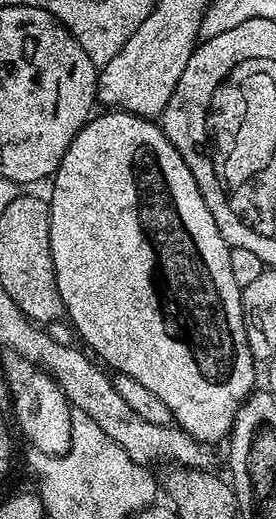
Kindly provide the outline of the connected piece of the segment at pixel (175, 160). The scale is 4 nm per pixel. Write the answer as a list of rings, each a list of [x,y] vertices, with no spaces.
[[[107,109],[102,113],[104,115],[96,114],[88,119],[86,125],[77,133],[77,137],[73,137],[65,157],[61,157],[61,165],[55,170],[53,182],[50,184],[52,185],[49,202],[53,265],[57,273],[57,289],[61,293],[66,318],[77,332],[78,338],[80,335],[88,343],[86,346],[112,372],[133,377],[133,381],[141,381],[145,389],[150,389],[155,396],[161,397],[161,401],[165,401],[165,405],[169,405],[171,418],[182,431],[189,433],[199,443],[216,445],[215,443],[221,442],[222,439],[224,442],[230,436],[237,409],[257,387],[255,383],[257,360],[250,353],[243,320],[241,305],[243,292],[237,281],[233,281],[233,273],[229,266],[231,248],[228,247],[225,237],[221,237],[221,229],[217,229],[217,221],[213,221],[213,213],[209,213],[209,205],[205,205],[205,197],[201,197],[201,189],[197,189],[197,181],[193,181],[193,173],[189,173],[189,165],[185,165],[173,141],[165,137],[162,126],[156,120],[146,119],[144,115],[134,115],[131,111]]]

